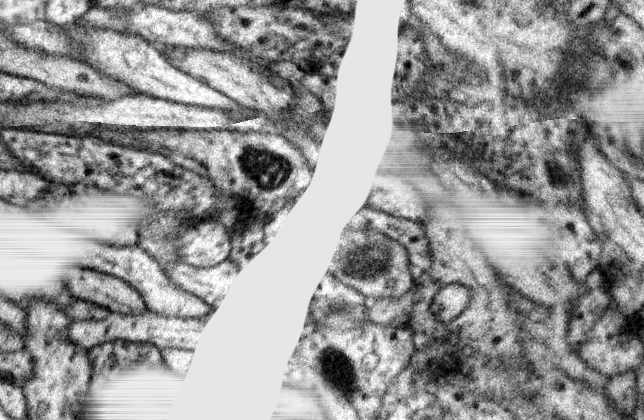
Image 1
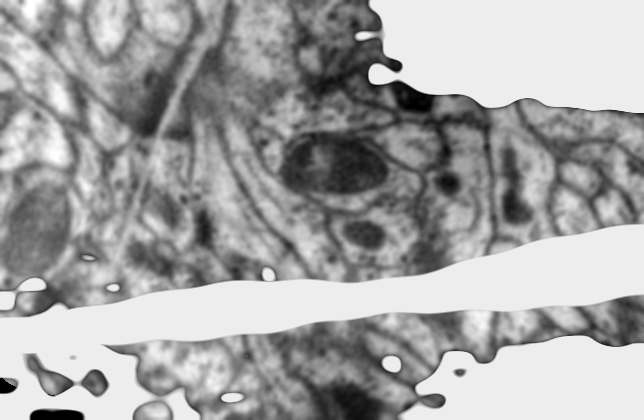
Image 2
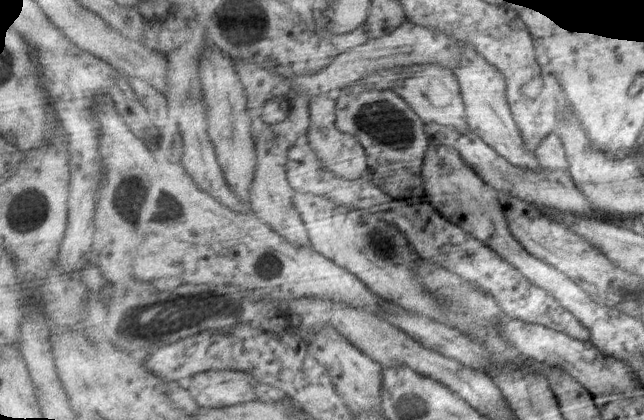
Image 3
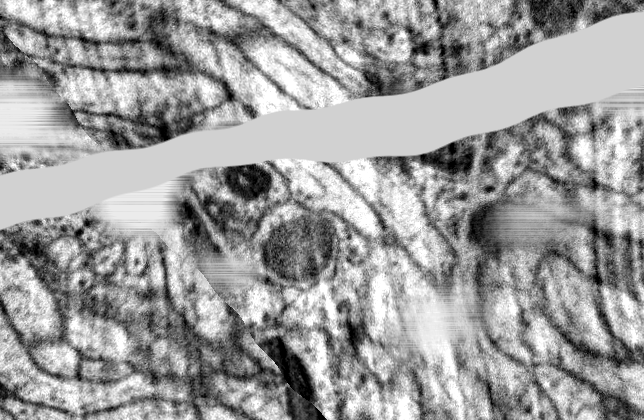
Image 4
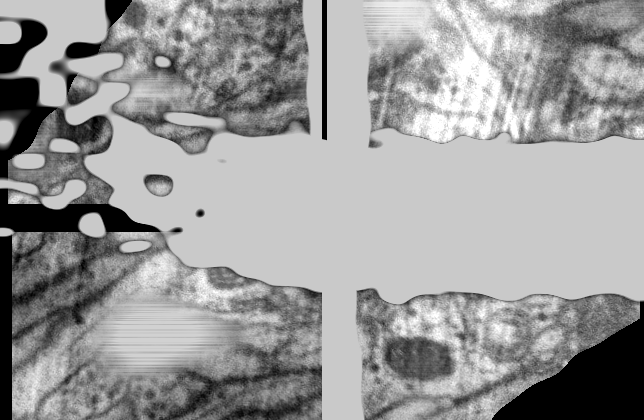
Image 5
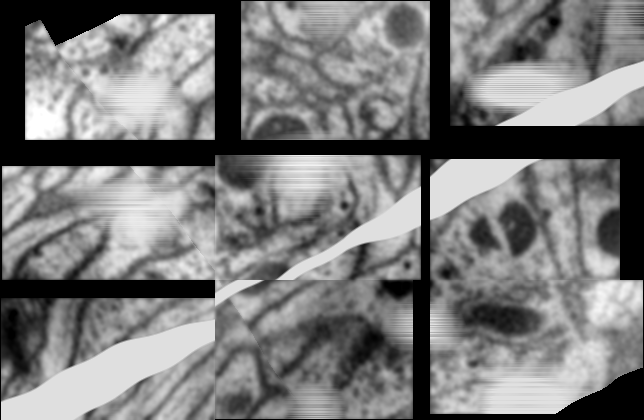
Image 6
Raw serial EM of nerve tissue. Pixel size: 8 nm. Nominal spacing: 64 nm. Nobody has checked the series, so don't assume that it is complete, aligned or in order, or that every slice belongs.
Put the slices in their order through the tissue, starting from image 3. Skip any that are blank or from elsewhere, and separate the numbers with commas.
3, 6, 1, 5, 4, 2

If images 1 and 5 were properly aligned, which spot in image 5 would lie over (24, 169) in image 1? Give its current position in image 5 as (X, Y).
(85, 416)

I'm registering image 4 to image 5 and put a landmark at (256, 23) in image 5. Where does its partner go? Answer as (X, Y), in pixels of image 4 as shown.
(426, 13)

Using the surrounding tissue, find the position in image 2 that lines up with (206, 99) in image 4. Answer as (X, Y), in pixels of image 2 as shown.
(370, 274)

